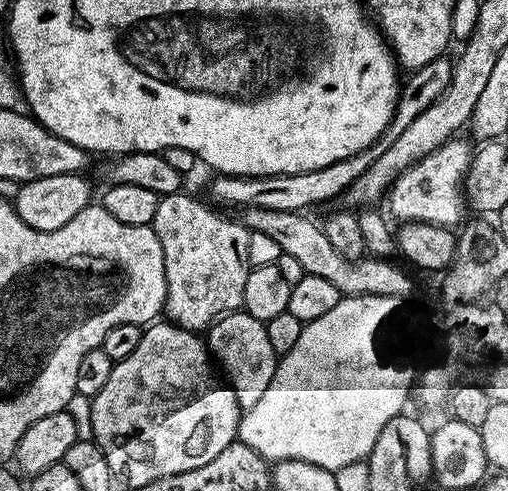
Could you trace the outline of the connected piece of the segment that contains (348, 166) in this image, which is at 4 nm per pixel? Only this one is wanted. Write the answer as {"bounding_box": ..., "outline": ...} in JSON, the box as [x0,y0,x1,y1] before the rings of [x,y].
{"bounding_box":[211,56,453,212],"outline":[[[442,56],[424,67],[416,69],[408,81],[404,81],[400,89],[399,100],[395,106],[394,116],[389,126],[379,136],[375,144],[371,144],[366,151],[359,151],[349,158],[339,159],[321,170],[302,172],[299,175],[277,176],[220,176],[211,184],[211,196],[216,205],[241,206],[240,209],[248,208],[285,210],[286,212],[301,212],[309,206],[315,206],[327,202],[339,195],[344,195],[349,185],[357,180],[381,155],[385,154],[393,142],[397,142],[397,136],[403,134],[409,128],[415,117],[419,117],[425,109],[443,95],[443,92],[451,81],[453,64],[448,57]]]}

